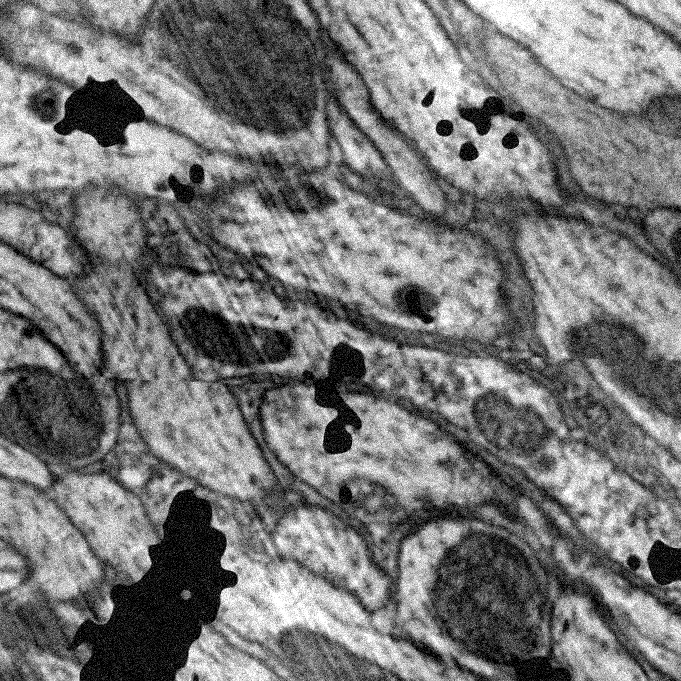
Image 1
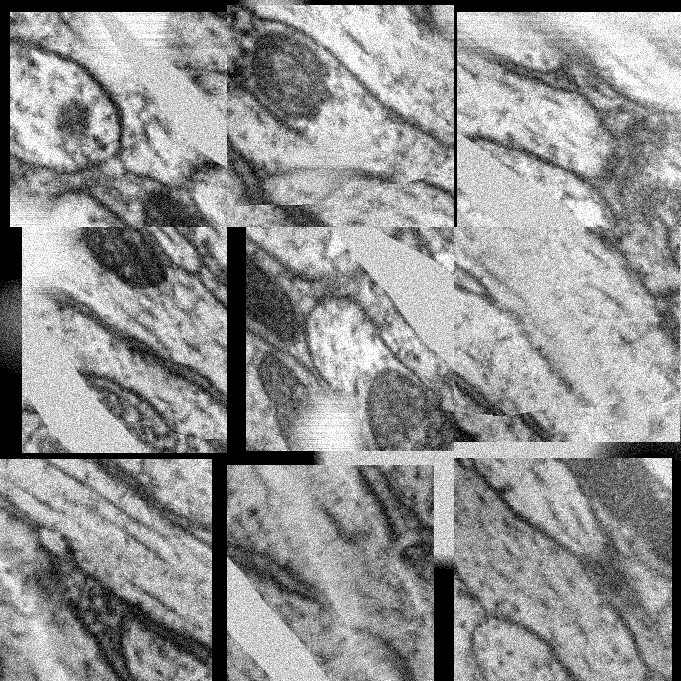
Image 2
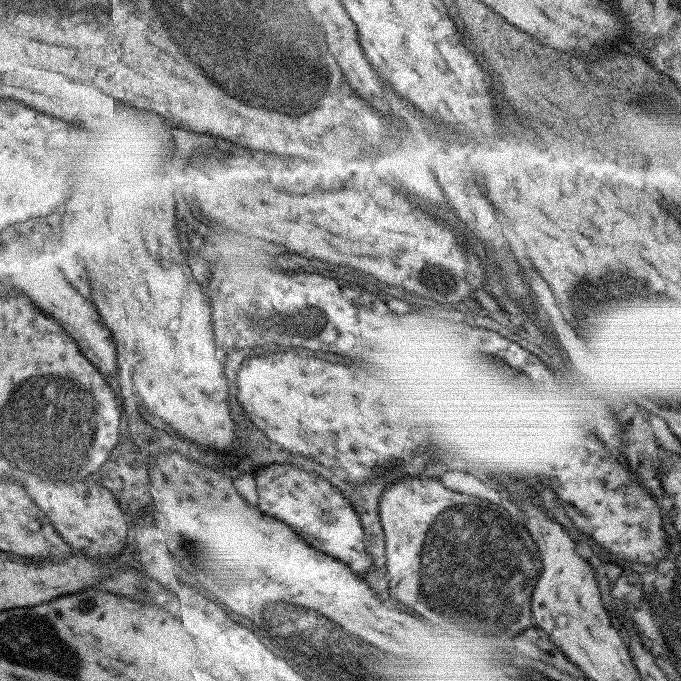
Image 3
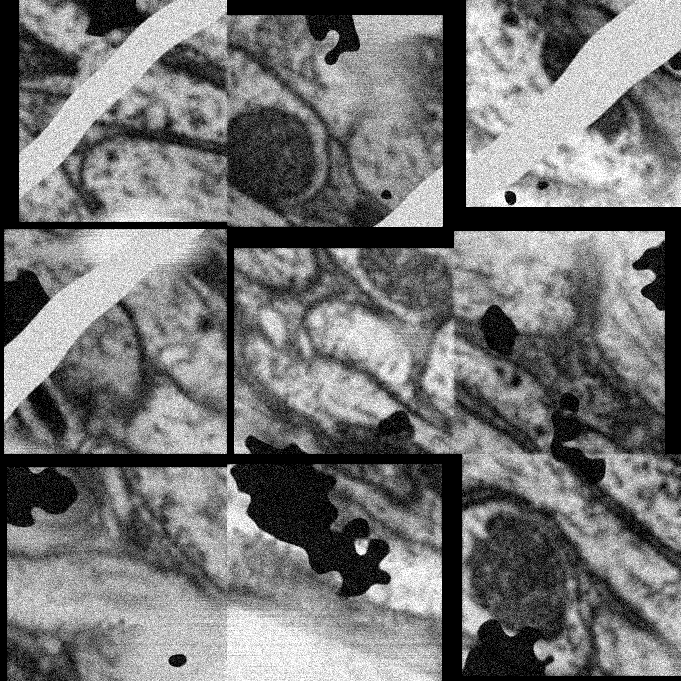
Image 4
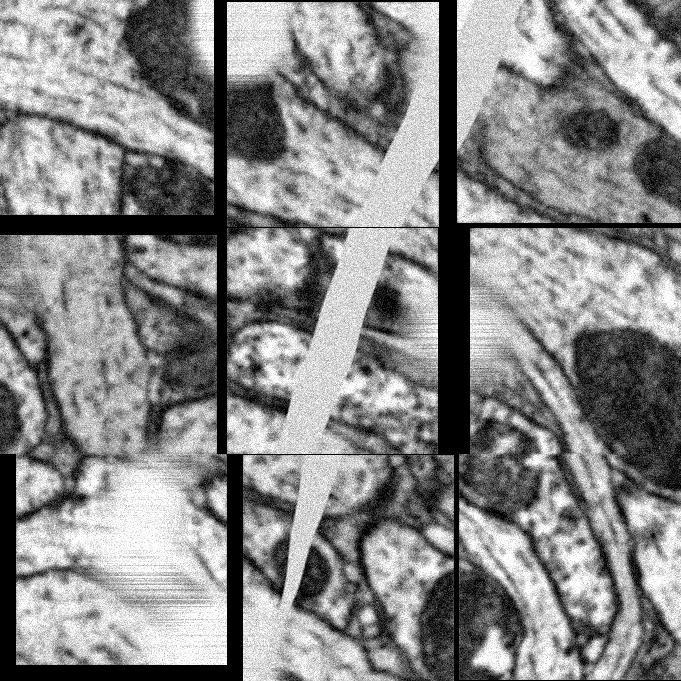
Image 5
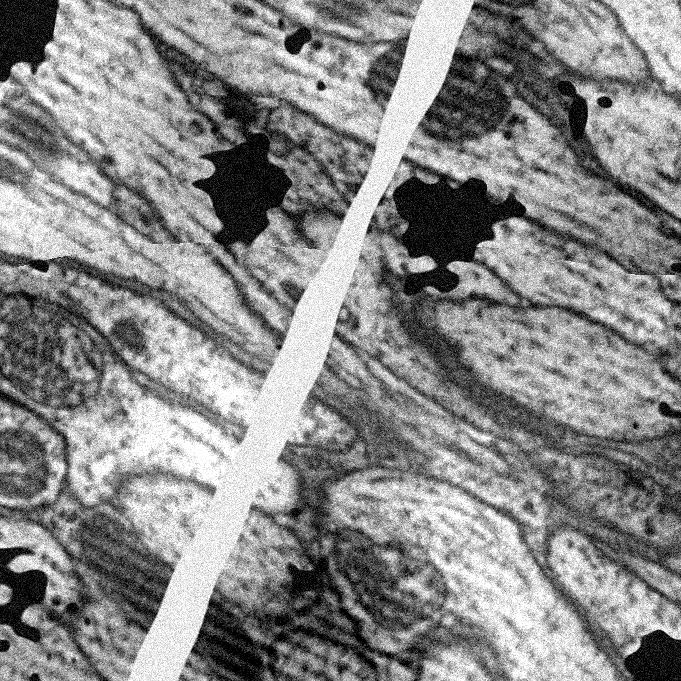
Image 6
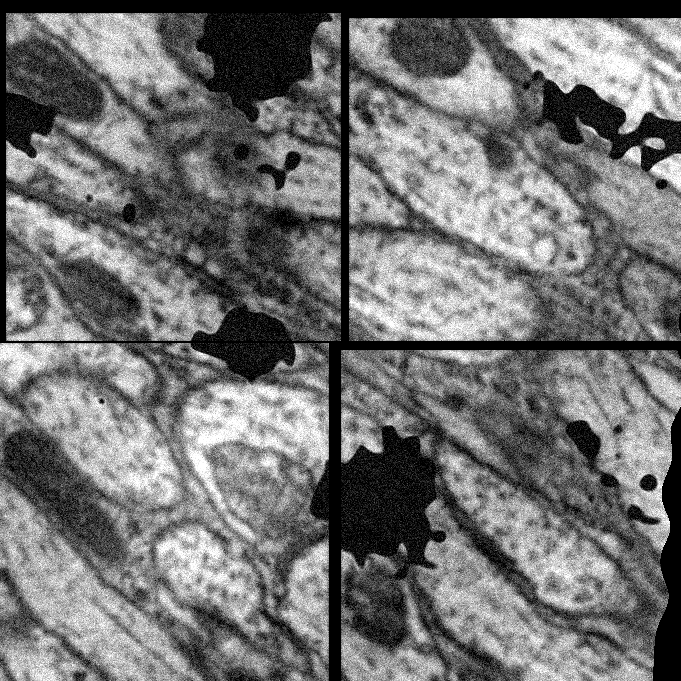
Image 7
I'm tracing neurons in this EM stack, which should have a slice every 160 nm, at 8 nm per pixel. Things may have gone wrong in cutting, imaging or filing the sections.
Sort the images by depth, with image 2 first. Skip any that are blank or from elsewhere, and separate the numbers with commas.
2, 6, 7, 4, 1, 3, 5

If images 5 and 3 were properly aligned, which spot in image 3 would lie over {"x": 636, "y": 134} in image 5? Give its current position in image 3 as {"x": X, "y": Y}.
{"x": 619, "y": 65}

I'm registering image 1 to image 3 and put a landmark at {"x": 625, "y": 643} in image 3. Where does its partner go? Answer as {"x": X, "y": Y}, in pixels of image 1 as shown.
{"x": 633, "y": 664}

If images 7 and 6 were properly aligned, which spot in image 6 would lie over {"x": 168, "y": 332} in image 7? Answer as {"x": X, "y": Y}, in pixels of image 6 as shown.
{"x": 219, "y": 392}

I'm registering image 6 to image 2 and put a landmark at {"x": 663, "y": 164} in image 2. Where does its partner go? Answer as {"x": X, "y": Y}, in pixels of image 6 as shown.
{"x": 397, "y": 532}

